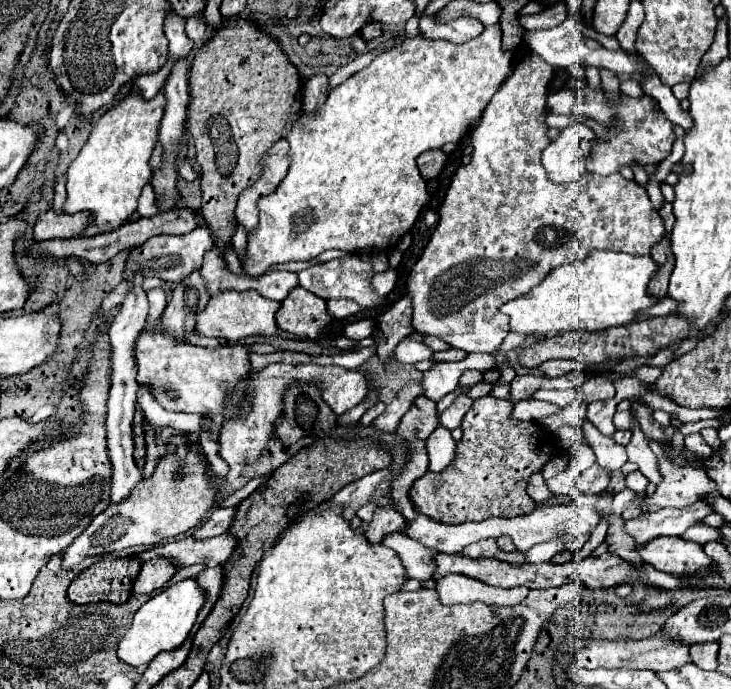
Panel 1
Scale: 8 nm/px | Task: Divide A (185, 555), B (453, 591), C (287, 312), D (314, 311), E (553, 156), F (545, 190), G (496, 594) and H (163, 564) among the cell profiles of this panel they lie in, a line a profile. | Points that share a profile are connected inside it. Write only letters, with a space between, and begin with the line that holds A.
A
B G
C D
E
F
H

